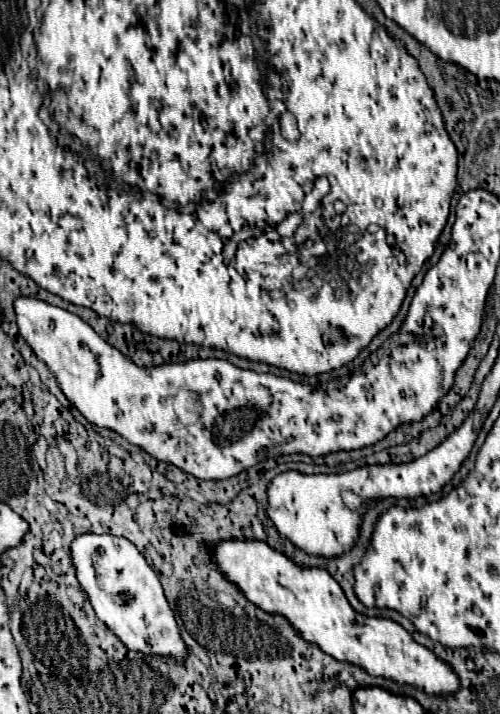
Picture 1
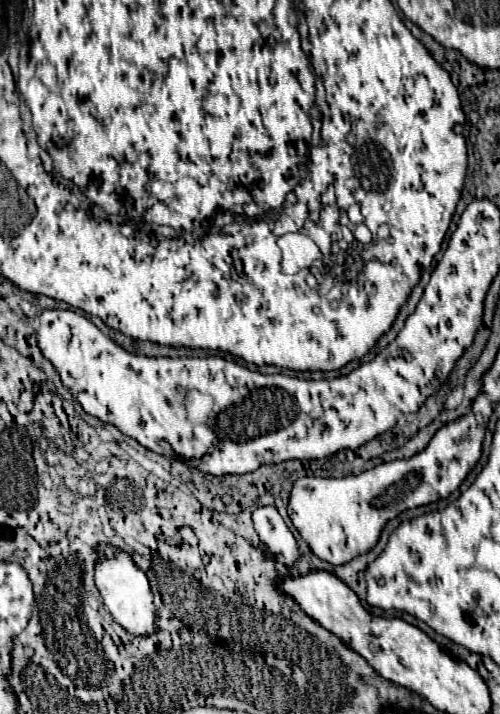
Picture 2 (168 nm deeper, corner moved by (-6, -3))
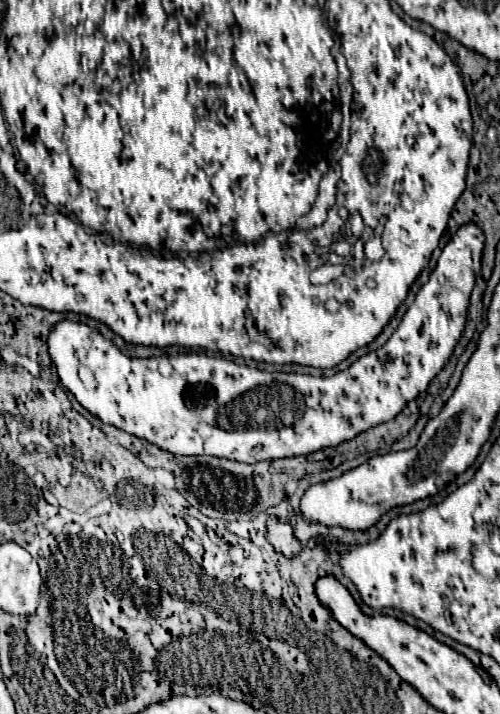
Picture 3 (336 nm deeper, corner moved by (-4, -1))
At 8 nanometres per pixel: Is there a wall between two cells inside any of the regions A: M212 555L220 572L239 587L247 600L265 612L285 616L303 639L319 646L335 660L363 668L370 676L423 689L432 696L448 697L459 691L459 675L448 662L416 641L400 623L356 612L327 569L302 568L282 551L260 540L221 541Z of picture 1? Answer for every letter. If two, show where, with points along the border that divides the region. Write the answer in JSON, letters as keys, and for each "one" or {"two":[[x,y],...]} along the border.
{"A":"one"}

